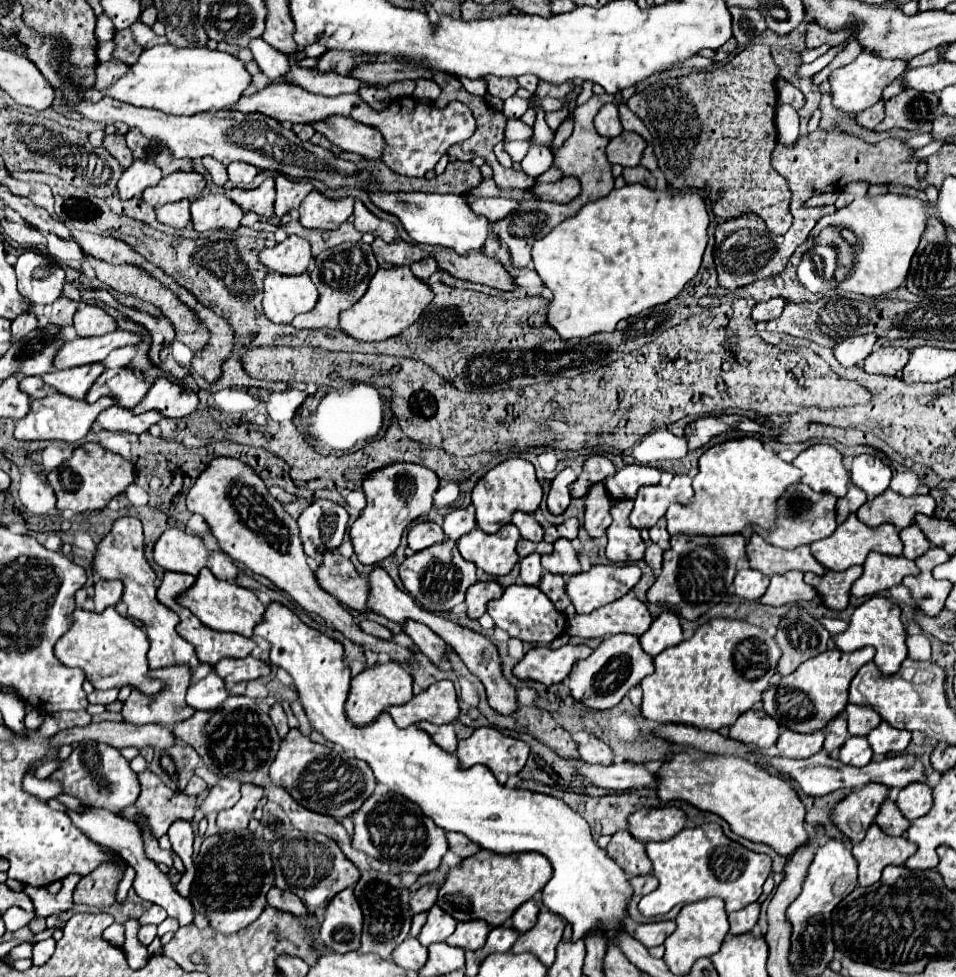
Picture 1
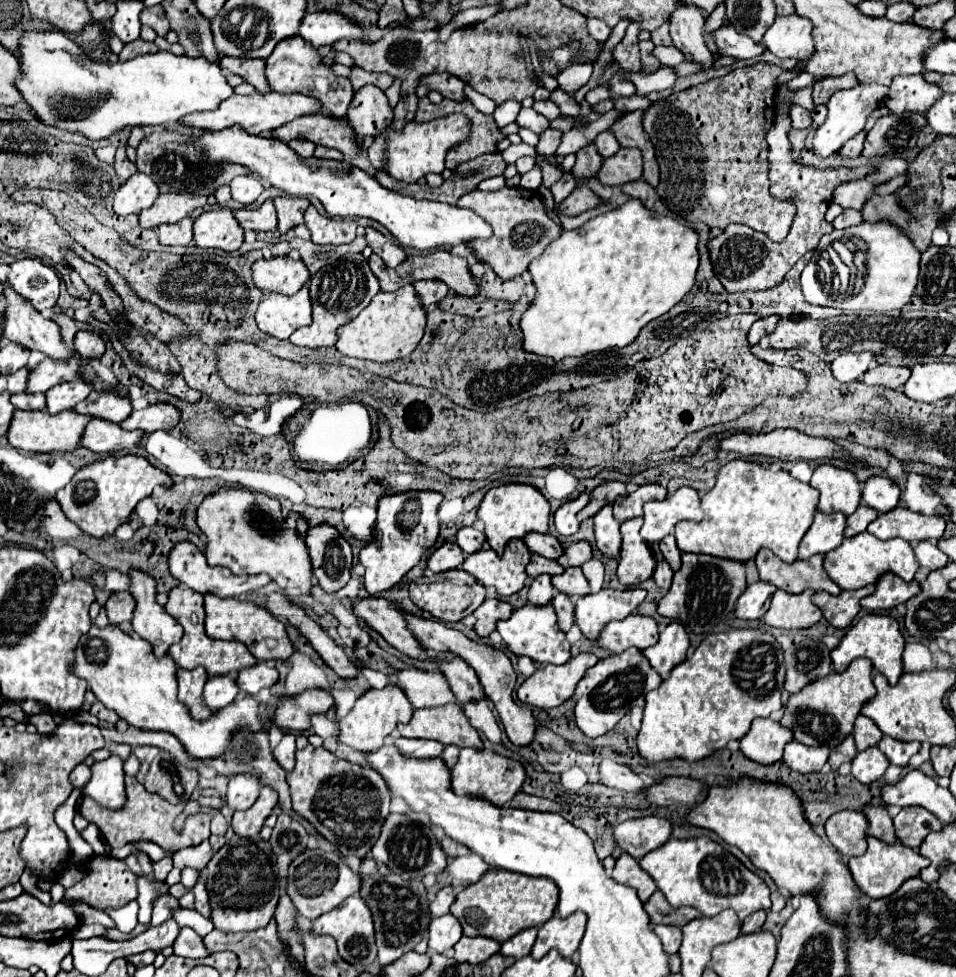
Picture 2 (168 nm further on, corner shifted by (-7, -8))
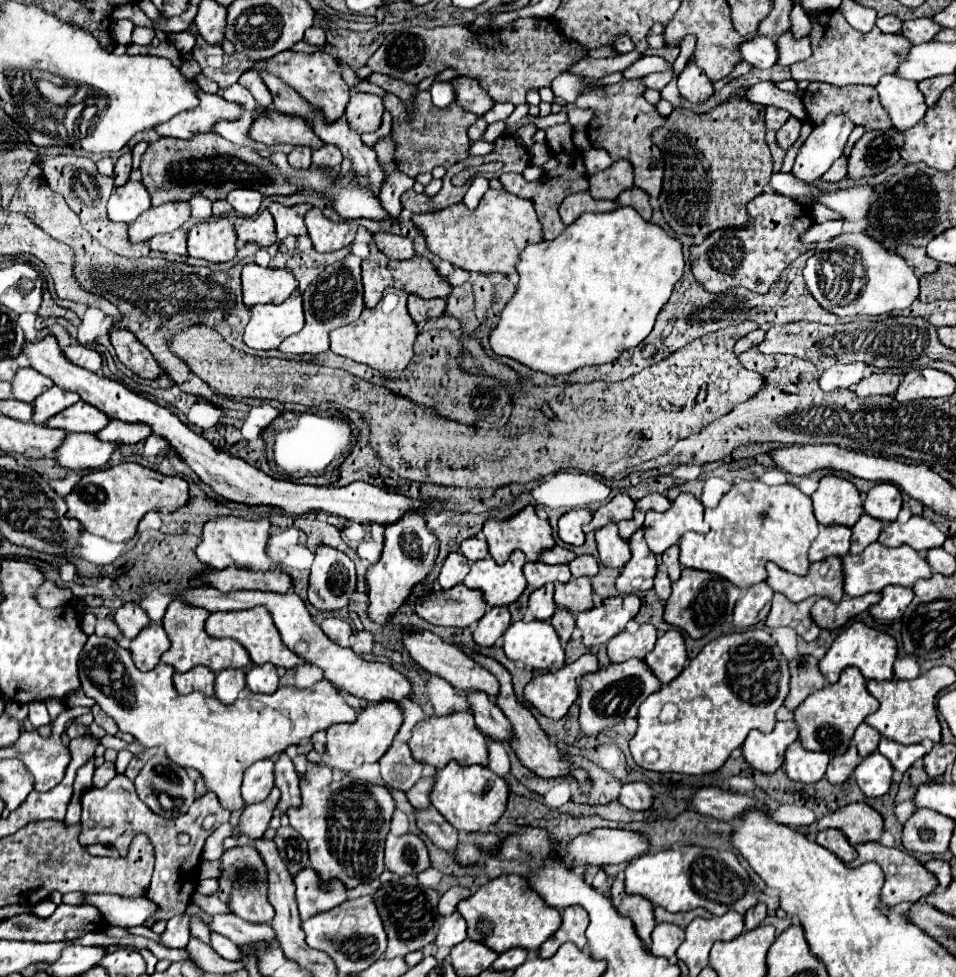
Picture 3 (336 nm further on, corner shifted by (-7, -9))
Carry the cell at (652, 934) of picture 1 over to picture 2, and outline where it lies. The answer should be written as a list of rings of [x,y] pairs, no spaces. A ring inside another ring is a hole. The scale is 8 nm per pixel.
[[[656,925],[656,927],[654,927],[654,933],[660,937],[666,953],[678,953],[680,943],[682,943],[682,931],[680,931],[678,927]]]

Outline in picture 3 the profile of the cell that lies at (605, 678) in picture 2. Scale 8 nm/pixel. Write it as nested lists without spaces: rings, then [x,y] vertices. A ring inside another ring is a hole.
[[[630,658],[620,664],[608,664],[596,672],[580,676],[578,688],[582,694],[580,730],[584,736],[598,736],[602,730],[622,722],[624,718],[636,718],[638,706],[658,688],[662,682],[648,670],[648,664],[638,658]]]

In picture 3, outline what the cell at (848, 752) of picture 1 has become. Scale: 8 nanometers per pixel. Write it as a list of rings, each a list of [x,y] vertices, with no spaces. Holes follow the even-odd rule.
[[[872,752],[854,768],[854,778],[866,796],[876,798],[888,792],[892,772],[894,768],[888,758],[884,758],[880,752]]]

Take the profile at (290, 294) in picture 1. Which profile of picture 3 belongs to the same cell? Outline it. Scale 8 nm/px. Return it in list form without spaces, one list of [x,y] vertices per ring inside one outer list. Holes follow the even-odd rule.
[[[290,296],[284,304],[256,304],[250,308],[250,322],[244,330],[246,346],[254,350],[272,350],[284,338],[296,334],[304,326],[302,296]]]

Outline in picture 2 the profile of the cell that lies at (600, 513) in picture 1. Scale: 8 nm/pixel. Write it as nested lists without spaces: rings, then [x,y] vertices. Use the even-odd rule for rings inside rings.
[[[606,505],[594,515],[594,531],[596,531],[596,545],[606,557],[618,557],[620,553],[620,523],[612,515],[612,507]]]

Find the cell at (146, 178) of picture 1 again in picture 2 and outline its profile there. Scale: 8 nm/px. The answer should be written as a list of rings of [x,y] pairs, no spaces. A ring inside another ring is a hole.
[[[138,171],[114,193],[114,211],[116,215],[138,215],[142,209],[148,209],[158,195],[156,183]]]

